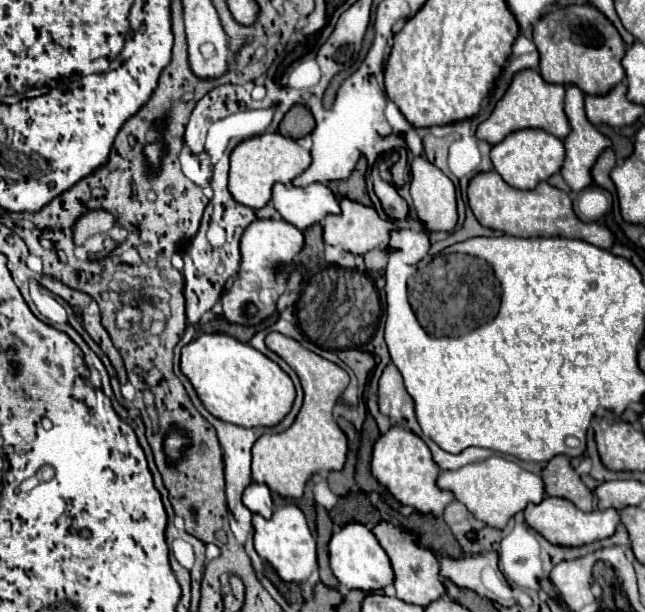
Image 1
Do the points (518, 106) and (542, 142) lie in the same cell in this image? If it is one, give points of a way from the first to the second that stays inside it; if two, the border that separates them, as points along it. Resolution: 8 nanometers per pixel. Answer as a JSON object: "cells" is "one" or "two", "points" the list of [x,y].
{"cells":"two","points":[[492,145],[499,144],[512,132],[528,128],[546,130],[552,136],[556,136],[556,138],[564,141]]}

